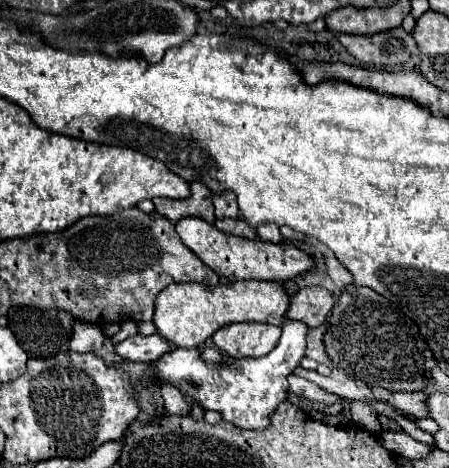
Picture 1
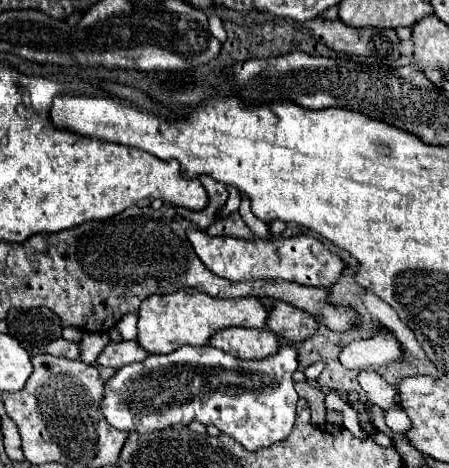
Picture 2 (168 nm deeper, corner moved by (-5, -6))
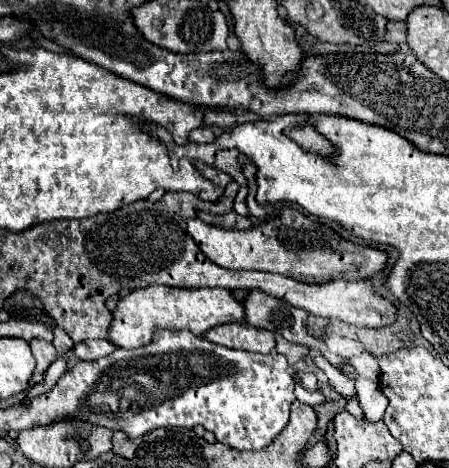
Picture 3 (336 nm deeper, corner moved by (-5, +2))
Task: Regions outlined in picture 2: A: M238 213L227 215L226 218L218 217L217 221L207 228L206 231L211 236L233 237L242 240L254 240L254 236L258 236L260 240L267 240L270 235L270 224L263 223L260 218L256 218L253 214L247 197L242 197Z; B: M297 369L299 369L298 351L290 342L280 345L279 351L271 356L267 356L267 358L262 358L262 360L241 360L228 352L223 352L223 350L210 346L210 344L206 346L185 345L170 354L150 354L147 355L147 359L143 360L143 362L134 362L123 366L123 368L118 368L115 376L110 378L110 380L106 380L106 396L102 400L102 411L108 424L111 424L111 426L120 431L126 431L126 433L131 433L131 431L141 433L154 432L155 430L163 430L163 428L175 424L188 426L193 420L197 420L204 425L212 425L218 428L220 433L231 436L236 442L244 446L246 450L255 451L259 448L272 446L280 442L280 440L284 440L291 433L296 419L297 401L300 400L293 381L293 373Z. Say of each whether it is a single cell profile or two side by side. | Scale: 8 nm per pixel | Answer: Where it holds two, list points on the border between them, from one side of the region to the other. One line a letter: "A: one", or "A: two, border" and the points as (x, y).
A: two, border (237, 213), (246, 224), (254, 235)
B: one

